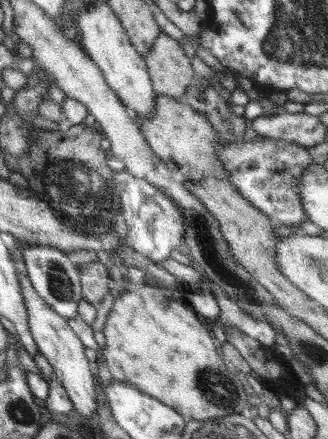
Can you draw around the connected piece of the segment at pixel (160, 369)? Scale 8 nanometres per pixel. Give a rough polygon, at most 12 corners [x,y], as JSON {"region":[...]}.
{"region":[[157,286],[116,296],[103,330],[113,380],[187,422],[250,396],[208,328]]}

